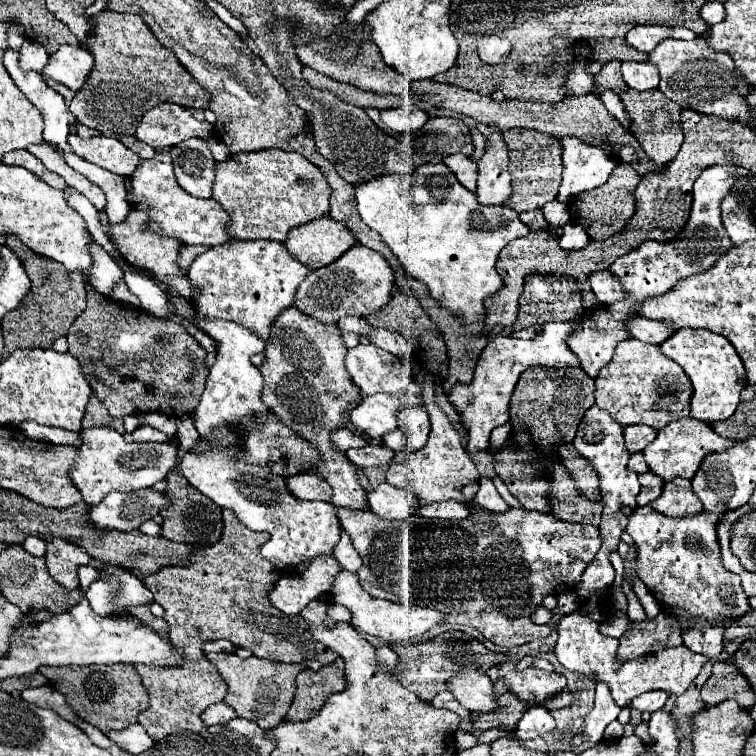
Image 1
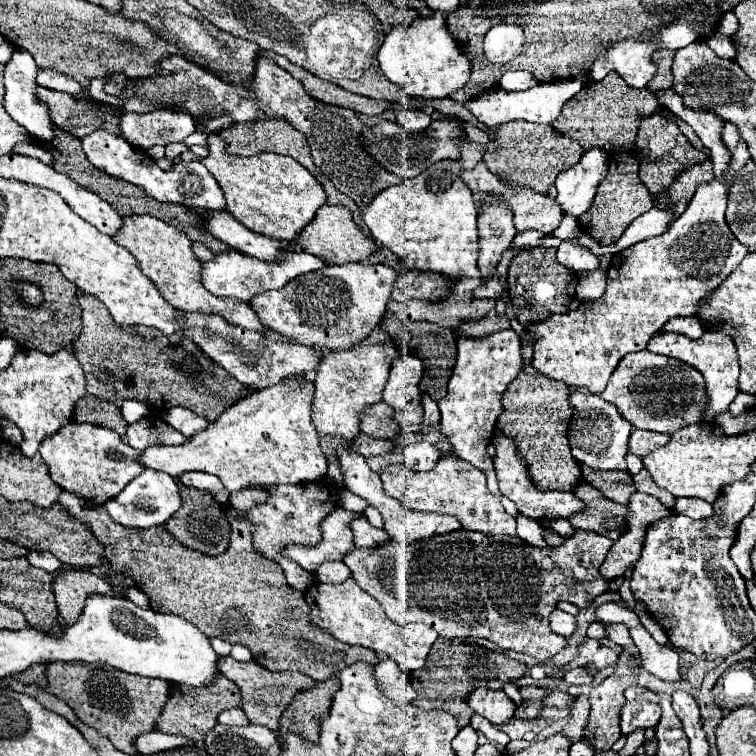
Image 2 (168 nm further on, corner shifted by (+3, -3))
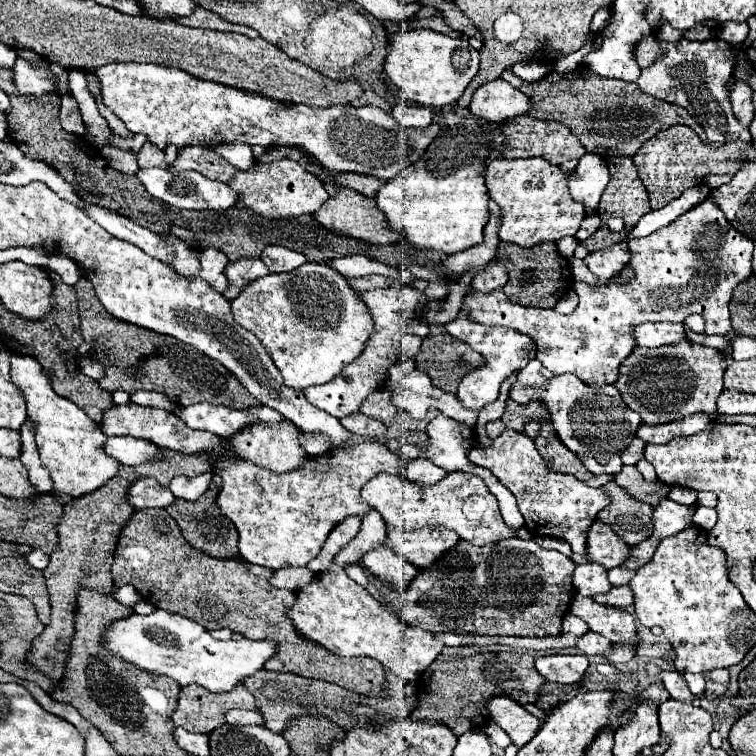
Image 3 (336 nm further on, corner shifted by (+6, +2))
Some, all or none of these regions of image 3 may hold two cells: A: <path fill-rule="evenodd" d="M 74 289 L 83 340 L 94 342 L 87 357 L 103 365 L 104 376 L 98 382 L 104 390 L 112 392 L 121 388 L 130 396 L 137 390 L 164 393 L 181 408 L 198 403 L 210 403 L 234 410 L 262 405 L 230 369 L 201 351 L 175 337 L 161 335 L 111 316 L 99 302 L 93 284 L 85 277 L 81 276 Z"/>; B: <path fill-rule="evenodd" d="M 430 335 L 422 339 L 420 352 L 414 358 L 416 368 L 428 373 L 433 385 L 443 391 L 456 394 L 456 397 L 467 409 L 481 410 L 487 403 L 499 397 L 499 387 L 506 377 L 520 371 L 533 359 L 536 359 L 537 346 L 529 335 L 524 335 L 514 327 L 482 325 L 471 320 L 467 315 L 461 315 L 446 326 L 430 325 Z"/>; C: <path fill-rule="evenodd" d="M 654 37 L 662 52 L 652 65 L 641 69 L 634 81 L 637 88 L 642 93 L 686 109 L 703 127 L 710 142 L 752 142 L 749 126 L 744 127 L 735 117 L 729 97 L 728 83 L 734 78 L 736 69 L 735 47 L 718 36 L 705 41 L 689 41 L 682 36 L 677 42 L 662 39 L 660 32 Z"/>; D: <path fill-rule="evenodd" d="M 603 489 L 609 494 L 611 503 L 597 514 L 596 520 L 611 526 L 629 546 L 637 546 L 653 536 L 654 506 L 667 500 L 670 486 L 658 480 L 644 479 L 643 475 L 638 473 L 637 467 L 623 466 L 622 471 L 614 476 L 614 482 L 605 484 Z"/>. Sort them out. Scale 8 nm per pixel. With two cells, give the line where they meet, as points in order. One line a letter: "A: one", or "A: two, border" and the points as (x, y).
A: one
B: two, border (446, 326), (450, 334), (470, 345), (484, 360), (480, 367), (461, 380), (456, 394)
C: one
D: two, border (614, 482), (622, 486), (633, 497), (653, 506)

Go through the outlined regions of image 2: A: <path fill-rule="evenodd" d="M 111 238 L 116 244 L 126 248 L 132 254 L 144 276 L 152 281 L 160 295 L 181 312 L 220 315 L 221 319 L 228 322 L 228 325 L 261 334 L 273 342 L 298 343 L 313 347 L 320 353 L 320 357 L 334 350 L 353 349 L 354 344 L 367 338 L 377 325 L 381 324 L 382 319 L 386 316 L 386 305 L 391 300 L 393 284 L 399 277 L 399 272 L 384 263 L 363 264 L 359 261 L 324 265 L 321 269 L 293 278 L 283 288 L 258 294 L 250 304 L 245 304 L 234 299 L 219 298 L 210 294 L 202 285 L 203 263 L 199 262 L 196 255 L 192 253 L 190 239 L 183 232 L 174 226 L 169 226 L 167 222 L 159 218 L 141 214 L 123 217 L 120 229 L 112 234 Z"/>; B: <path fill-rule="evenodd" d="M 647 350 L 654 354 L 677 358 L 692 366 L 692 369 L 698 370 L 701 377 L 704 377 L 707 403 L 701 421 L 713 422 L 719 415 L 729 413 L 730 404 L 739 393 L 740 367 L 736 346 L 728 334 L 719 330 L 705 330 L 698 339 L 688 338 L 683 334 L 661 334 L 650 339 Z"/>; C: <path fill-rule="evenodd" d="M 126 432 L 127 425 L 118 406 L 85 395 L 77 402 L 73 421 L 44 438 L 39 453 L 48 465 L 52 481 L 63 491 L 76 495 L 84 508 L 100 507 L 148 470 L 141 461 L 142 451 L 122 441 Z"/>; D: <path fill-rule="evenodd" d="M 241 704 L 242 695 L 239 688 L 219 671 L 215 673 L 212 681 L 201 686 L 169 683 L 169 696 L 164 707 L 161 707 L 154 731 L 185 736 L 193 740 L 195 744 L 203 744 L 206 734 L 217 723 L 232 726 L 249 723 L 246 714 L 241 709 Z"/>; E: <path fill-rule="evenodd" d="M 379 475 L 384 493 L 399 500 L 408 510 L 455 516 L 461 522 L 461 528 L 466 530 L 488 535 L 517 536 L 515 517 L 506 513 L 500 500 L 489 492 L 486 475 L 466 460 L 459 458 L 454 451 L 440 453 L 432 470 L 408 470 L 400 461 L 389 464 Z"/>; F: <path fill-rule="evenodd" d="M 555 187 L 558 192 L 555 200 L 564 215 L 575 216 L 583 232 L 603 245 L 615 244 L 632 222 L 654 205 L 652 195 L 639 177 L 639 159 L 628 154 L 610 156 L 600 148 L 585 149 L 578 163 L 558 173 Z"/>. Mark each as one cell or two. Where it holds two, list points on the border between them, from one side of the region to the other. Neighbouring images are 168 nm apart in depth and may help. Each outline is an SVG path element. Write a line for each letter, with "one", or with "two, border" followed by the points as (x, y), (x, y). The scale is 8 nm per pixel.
A: two, border (250, 304), (249, 306), (265, 325), (286, 334), (293, 342)
B: one
C: two, border (72, 421), (108, 427), (122, 438)
D: two, border (240, 707), (224, 709), (216, 717), (217, 722)
E: one
F: two, border (610, 156), (608, 158), (606, 175), (597, 185), (587, 209), (577, 218)

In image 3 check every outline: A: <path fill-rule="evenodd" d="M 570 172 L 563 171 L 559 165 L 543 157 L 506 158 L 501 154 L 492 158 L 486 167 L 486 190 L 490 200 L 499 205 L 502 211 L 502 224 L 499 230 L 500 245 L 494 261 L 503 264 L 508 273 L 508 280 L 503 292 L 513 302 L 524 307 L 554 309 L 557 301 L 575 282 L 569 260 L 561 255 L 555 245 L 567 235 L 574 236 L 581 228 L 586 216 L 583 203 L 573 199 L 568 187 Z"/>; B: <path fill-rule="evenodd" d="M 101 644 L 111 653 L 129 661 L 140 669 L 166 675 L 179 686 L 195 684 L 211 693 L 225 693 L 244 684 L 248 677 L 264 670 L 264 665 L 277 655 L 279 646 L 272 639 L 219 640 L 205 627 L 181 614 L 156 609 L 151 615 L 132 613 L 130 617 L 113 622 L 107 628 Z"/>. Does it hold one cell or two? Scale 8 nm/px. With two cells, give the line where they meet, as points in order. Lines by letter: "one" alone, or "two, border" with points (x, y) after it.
A: two, border (500, 242), (518, 244), (526, 248), (534, 247), (545, 241), (551, 241), (554, 244)
B: one

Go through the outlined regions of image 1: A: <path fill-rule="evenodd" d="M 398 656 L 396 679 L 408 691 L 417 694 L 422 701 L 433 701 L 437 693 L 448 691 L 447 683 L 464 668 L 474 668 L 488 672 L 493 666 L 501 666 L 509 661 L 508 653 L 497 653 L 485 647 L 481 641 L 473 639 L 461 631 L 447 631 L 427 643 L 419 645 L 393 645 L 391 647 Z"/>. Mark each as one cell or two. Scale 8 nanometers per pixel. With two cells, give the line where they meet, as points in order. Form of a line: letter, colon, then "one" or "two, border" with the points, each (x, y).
A: one

